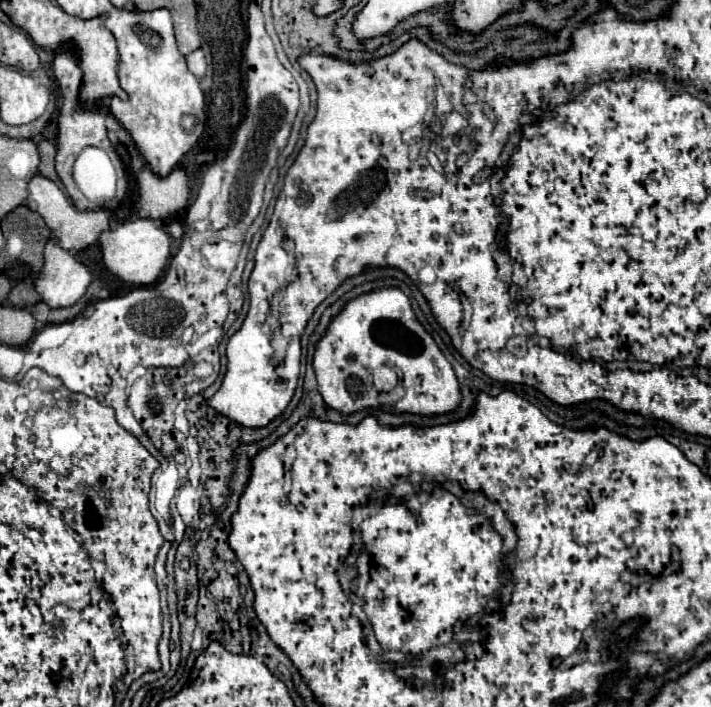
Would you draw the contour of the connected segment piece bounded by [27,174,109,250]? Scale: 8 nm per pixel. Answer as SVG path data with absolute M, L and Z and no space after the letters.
M37 174L29 180L29 198L27 198L27 206L37 212L45 224L51 228L51 232L57 236L61 248L65 250L83 250L87 246L91 246L93 242L97 242L99 234L109 230L109 220L105 210L77 210L69 198L63 194L63 190L49 178Z

